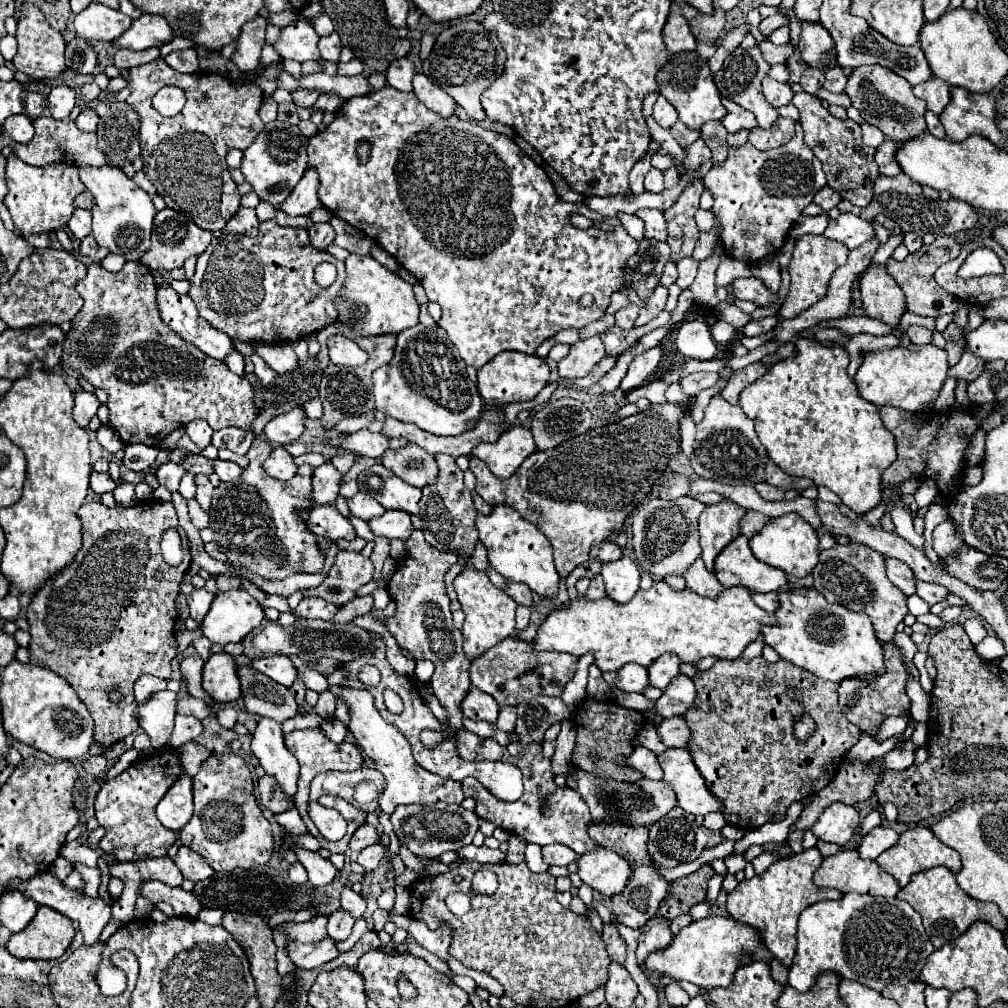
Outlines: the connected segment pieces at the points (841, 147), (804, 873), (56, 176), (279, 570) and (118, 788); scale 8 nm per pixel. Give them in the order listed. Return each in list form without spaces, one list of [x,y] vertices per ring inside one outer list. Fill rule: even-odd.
[[[796,93],[792,103],[798,107],[800,111],[800,123],[804,129],[804,139],[806,143],[814,149],[816,157],[822,161],[824,165],[824,173],[826,173],[826,181],[828,185],[838,191],[842,195],[842,199],[848,199],[854,207],[866,207],[872,199],[872,189],[874,189],[874,181],[878,179],[880,171],[878,165],[874,161],[874,155],[878,149],[866,147],[862,143],[862,131],[860,125],[856,121],[842,121],[836,119],[828,113],[828,109],[824,109],[820,105],[820,99],[816,99],[810,93]]]
[[[816,847],[804,849],[798,855],[772,863],[764,875],[752,877],[750,881],[742,881],[726,901],[726,909],[732,919],[754,927],[760,933],[762,943],[778,959],[782,965],[790,969],[790,963],[796,953],[796,923],[800,913],[812,903],[824,899],[840,899],[842,893],[836,889],[820,889],[812,883],[812,875],[822,863],[822,855]]]
[[[16,155],[8,157],[8,167],[6,167],[6,185],[8,185],[8,195],[4,197],[4,205],[8,207],[14,225],[22,235],[32,235],[32,233],[50,233],[60,227],[64,227],[74,213],[74,197],[82,193],[86,187],[82,185],[78,171],[70,165],[64,163],[52,163],[46,167],[34,167],[18,159]]]
[[[260,437],[254,439],[250,451],[248,451],[248,467],[242,471],[242,475],[232,483],[220,483],[214,489],[212,505],[210,505],[210,529],[214,531],[214,543],[218,543],[218,549],[226,553],[228,563],[242,567],[262,579],[280,581],[286,579],[286,569],[292,573],[316,573],[324,567],[324,553],[318,549],[316,537],[308,531],[304,513],[312,509],[312,467],[300,465],[298,473],[290,481],[276,481],[268,477],[262,469],[264,459],[270,453],[270,443],[260,441]]]
[[[160,747],[158,751],[152,751],[136,759],[118,777],[104,783],[94,803],[96,819],[100,827],[106,829],[104,837],[100,839],[100,849],[106,855],[112,855],[116,861],[138,861],[146,857],[164,857],[168,847],[174,845],[176,833],[166,829],[158,821],[154,807],[184,773],[186,771],[182,767],[182,761],[176,749]]]

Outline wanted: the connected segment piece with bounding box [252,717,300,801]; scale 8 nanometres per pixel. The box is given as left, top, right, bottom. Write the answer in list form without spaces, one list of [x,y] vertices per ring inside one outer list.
[[[264,717],[252,735],[252,753],[258,757],[264,771],[278,781],[282,793],[294,801],[300,767],[284,745],[282,725]]]

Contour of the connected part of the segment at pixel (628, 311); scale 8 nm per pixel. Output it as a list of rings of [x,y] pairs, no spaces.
[[[632,303],[630,307],[626,307],[626,309],[620,309],[614,317],[616,317],[616,325],[620,327],[620,329],[634,329],[634,321],[636,321],[636,317],[638,317],[638,305],[636,303]]]

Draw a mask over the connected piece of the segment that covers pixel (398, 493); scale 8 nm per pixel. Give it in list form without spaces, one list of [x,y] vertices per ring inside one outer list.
[[[374,465],[358,475],[360,491],[374,497],[384,509],[398,509],[410,515],[418,515],[420,489],[408,485],[400,477],[392,475],[384,465]]]

